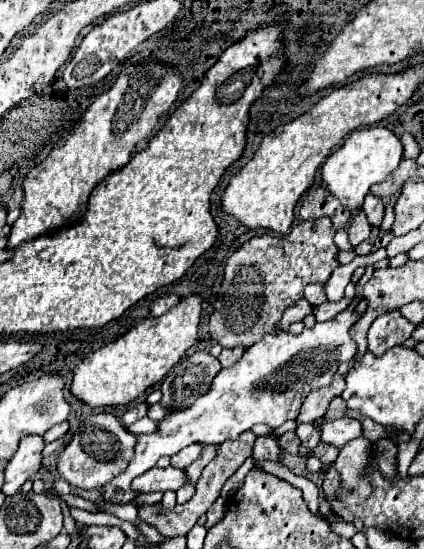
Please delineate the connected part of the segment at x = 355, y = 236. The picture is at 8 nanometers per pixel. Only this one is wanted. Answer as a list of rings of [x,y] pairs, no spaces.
[[[363,210],[357,212],[357,214],[351,218],[351,222],[349,222],[349,226],[347,226],[347,232],[349,232],[349,242],[351,242],[351,246],[357,246],[357,244],[361,244],[361,242],[371,240],[371,224],[367,222],[367,216],[365,216]]]

